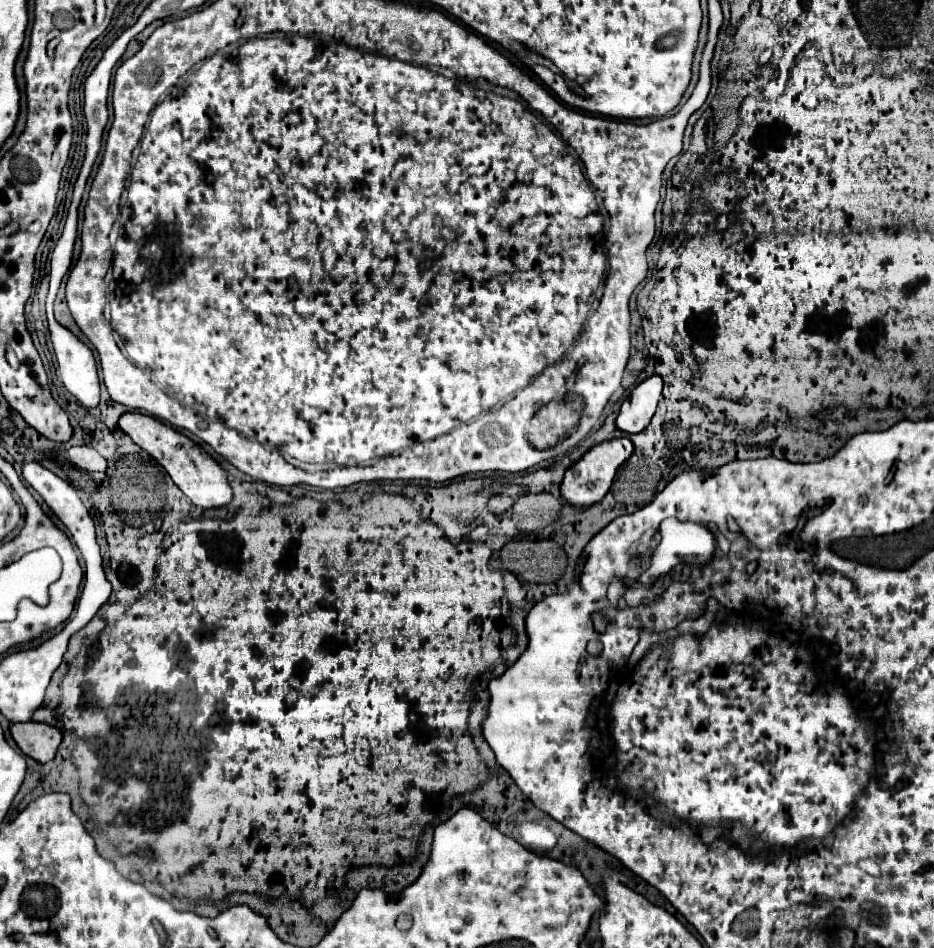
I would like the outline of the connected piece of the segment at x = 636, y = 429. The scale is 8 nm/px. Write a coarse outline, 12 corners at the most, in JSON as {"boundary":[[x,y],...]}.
{"boundary":[[663,381],[639,383],[617,415],[623,433],[647,429]]}

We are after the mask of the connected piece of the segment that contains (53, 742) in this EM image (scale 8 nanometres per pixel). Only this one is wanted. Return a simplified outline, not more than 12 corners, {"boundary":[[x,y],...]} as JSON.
{"boundary":[[9,727],[17,747],[39,763],[51,761],[63,741],[57,727]]}

